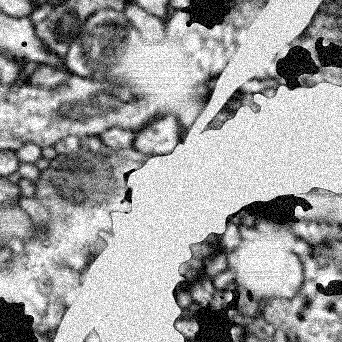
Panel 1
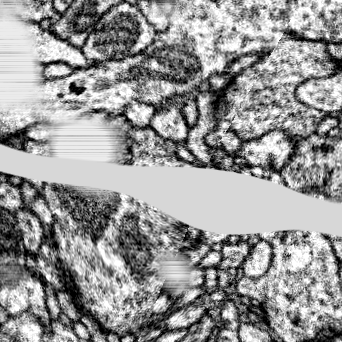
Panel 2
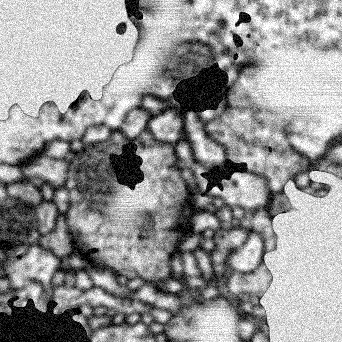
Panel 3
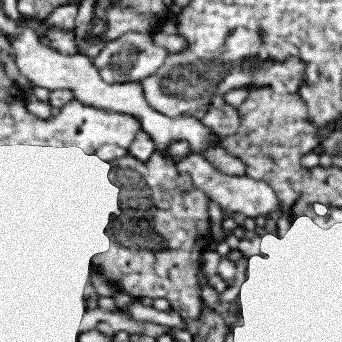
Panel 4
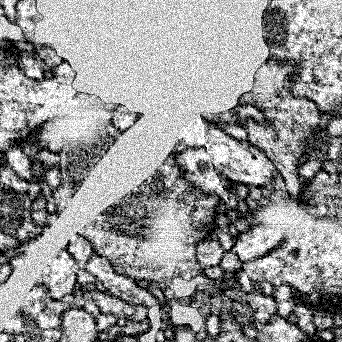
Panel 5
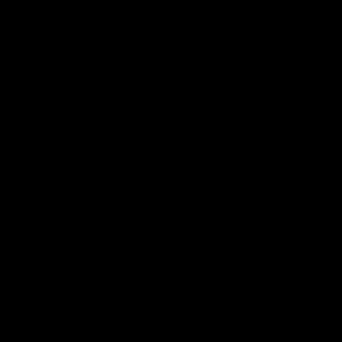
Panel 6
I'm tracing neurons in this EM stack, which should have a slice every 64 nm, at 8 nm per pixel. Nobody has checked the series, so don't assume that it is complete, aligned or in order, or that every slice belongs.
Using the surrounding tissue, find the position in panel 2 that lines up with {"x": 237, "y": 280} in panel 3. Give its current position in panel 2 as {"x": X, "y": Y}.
{"x": 244, "y": 283}

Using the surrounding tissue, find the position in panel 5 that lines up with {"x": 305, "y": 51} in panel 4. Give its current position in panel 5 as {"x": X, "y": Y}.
{"x": 313, "y": 46}

